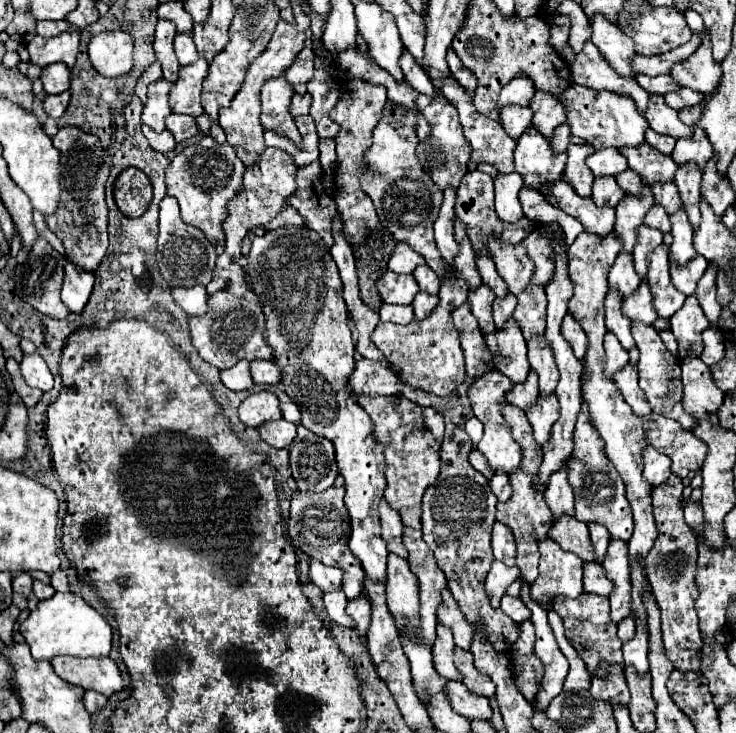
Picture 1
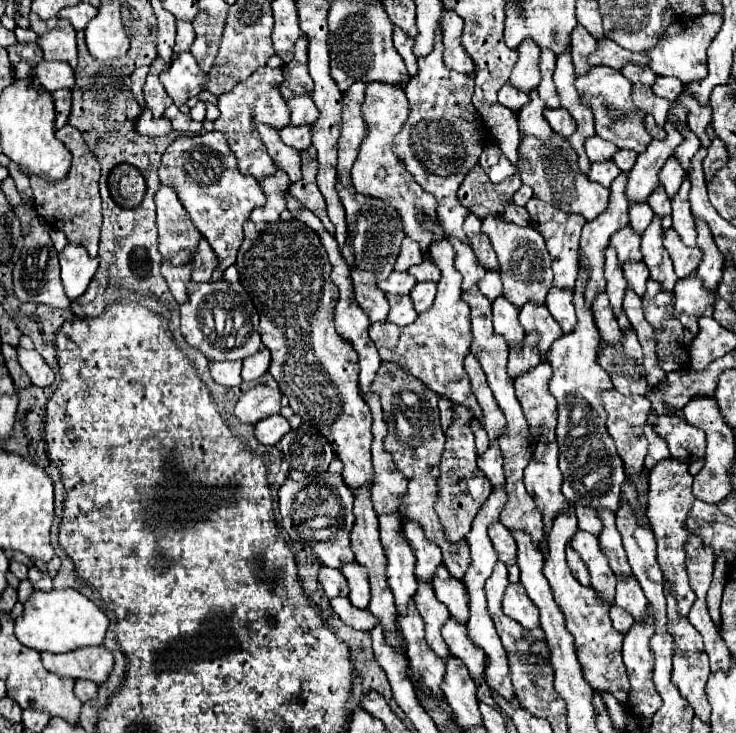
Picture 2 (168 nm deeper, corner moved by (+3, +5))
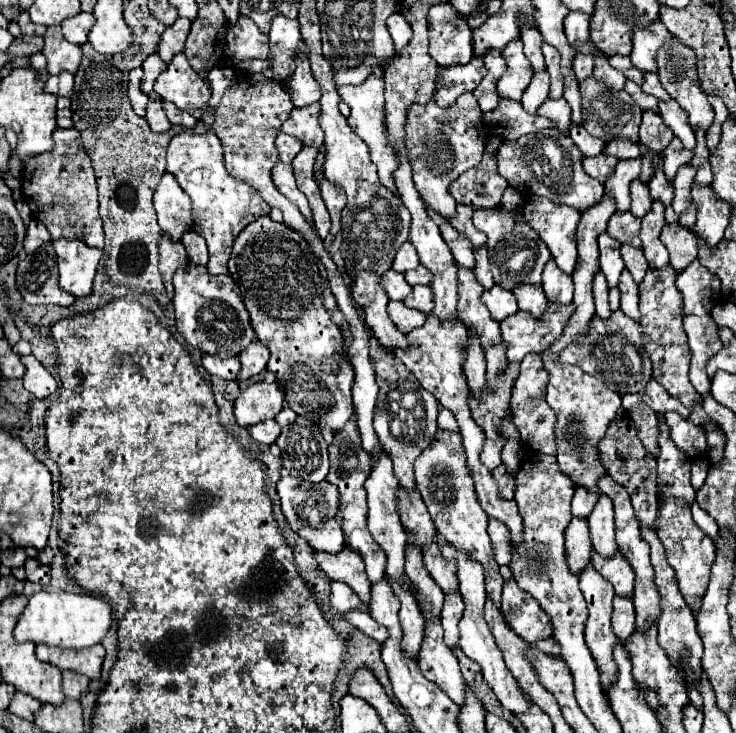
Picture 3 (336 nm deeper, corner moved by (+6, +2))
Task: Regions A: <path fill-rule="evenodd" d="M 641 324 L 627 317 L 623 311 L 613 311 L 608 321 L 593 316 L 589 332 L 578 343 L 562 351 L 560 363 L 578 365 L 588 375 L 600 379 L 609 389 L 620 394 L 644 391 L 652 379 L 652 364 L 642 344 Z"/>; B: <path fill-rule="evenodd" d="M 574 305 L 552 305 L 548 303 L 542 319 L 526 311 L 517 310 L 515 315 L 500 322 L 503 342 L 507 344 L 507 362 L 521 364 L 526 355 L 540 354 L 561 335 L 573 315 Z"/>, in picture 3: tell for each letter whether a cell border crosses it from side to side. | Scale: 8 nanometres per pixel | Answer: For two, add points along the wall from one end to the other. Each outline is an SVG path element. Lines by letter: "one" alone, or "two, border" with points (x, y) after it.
A: one
B: one

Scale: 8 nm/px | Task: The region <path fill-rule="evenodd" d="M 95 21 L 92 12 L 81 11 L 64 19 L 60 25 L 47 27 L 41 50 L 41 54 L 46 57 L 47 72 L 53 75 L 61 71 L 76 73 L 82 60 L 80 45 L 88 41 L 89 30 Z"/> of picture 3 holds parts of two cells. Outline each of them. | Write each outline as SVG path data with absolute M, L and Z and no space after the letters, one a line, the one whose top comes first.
M81 11L73 17L64 19L60 27L67 41L75 45L83 45L88 41L89 30L93 28L95 21L92 12Z
M60 25L47 27L46 30L41 54L46 57L47 72L53 75L61 71L75 74L82 60L81 46L65 39Z

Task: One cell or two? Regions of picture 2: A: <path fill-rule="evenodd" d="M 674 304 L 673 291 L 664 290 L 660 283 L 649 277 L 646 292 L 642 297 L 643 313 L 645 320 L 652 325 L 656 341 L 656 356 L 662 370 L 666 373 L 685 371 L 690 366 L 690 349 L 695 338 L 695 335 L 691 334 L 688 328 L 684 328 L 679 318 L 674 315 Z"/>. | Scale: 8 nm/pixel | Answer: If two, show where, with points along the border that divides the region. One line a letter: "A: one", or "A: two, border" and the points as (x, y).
A: one

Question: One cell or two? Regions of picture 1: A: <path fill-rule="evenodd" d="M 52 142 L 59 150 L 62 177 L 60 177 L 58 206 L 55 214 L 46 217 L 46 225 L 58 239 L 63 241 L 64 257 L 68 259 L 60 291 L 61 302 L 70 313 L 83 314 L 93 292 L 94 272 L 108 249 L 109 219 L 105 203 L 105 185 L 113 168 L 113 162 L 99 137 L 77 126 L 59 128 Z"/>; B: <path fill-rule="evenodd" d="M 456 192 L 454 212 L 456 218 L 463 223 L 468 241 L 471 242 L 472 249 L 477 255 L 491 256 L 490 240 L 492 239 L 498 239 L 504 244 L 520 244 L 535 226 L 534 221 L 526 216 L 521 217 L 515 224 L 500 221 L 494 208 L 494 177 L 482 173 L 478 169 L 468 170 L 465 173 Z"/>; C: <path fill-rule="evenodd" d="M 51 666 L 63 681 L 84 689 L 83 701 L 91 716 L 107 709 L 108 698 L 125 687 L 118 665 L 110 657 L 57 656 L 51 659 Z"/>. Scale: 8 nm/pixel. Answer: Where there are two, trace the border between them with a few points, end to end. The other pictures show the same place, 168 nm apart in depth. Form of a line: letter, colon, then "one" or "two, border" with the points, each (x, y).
A: two, border (68, 262), (70, 261), (77, 268), (93, 273)
B: one
C: two, border (84, 690), (96, 690), (107, 698)

